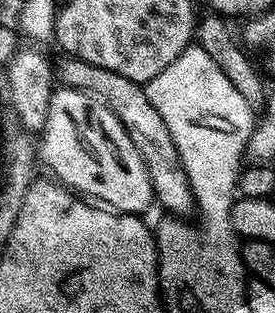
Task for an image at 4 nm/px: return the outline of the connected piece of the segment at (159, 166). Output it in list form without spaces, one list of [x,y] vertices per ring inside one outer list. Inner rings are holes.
[[[64,56],[62,60],[63,62],[60,65],[58,62],[57,65],[58,84],[64,89],[76,89],[99,98],[103,104],[111,108],[113,115],[117,115],[149,171],[155,201],[163,204],[171,215],[187,215],[183,213],[192,212],[195,209],[195,196],[189,187],[189,179],[185,175],[181,159],[177,155],[173,135],[169,135],[169,127],[165,127],[165,119],[161,119],[157,107],[149,103],[146,88],[133,83],[133,79],[125,79],[125,75],[117,75],[117,71],[93,67],[93,63],[85,63],[85,59]]]

